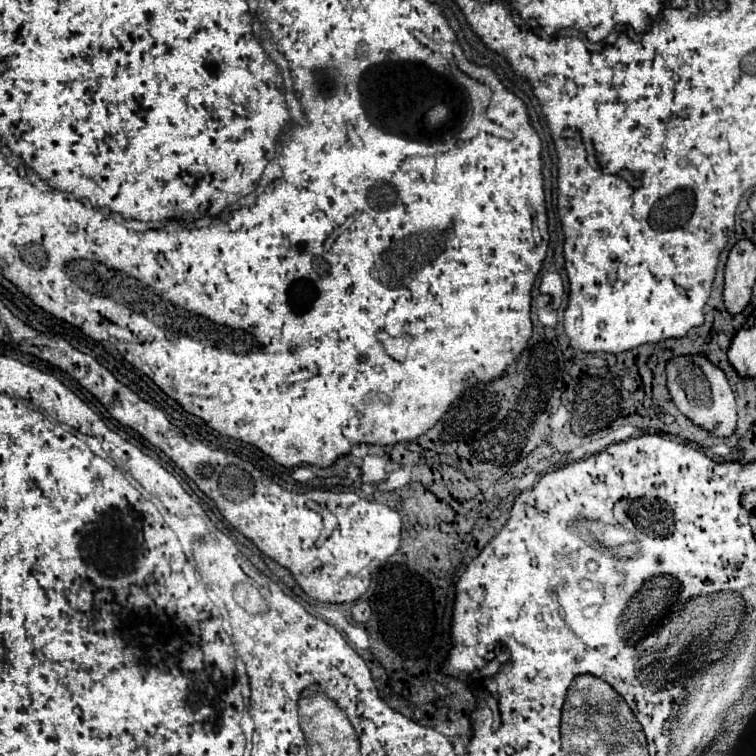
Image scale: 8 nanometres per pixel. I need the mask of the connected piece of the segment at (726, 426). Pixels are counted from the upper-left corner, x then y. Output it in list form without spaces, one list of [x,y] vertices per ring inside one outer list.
[[[704,354],[696,356],[680,356],[668,362],[668,390],[678,406],[678,410],[696,426],[708,430],[712,436],[728,438],[736,432],[736,400],[730,390],[730,384],[720,368],[716,368]]]

